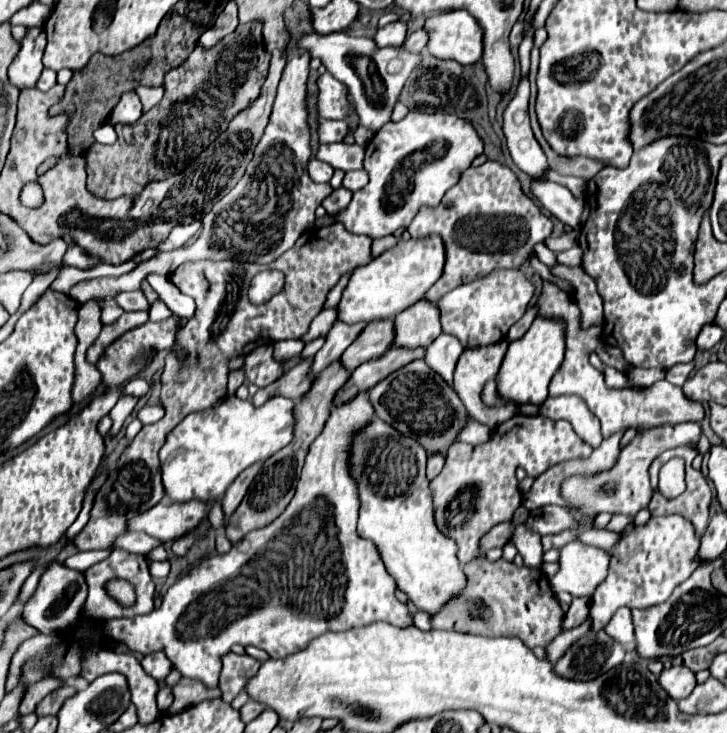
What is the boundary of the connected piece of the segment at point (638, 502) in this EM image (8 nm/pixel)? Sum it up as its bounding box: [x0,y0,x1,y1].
[560,422,702,516]

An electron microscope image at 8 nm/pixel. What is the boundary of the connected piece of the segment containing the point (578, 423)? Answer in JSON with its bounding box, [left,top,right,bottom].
[540,396,602,446]

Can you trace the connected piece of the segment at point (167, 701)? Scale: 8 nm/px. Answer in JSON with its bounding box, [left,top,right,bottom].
[158,686,172,712]

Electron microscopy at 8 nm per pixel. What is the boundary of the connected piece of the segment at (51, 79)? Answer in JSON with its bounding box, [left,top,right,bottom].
[36,68,56,90]

